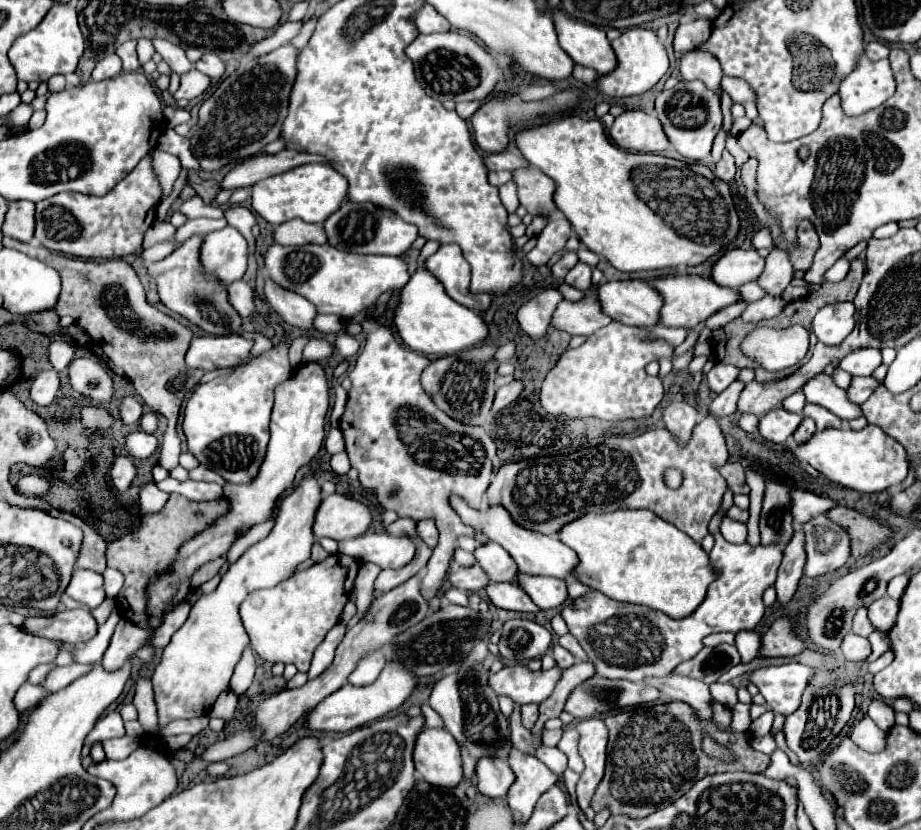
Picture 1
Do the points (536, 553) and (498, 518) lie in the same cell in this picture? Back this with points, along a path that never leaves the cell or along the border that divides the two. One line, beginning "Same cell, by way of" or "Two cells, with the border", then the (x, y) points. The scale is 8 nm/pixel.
Same cell, by way of (515, 540)

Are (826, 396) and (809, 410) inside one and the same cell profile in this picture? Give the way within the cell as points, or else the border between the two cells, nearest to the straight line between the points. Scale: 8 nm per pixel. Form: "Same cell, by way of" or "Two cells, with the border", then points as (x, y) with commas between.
Two cells, with the border (806, 402), (818, 404), (823, 406), (823, 408), (827, 408), (827, 410), (830, 410), (835, 416), (838, 416), (842, 421), (846, 423)

